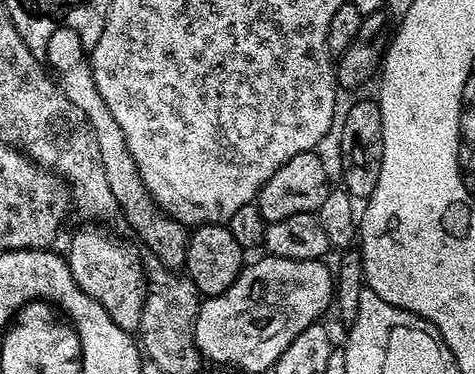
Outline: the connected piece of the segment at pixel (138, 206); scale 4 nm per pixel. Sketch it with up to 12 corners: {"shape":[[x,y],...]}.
{"shape":[[54,31],[47,68],[96,138],[122,217],[166,268],[189,234],[144,190],[78,35]]}

